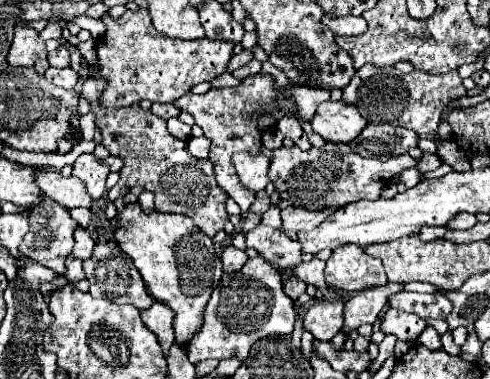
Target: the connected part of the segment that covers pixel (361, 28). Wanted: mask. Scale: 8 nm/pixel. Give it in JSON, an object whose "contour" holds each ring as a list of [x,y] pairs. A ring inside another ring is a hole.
{"contour":[[[323,16],[323,24],[331,28],[335,36],[361,36],[361,32],[365,32],[367,28],[361,16],[341,16],[341,18]]]}

